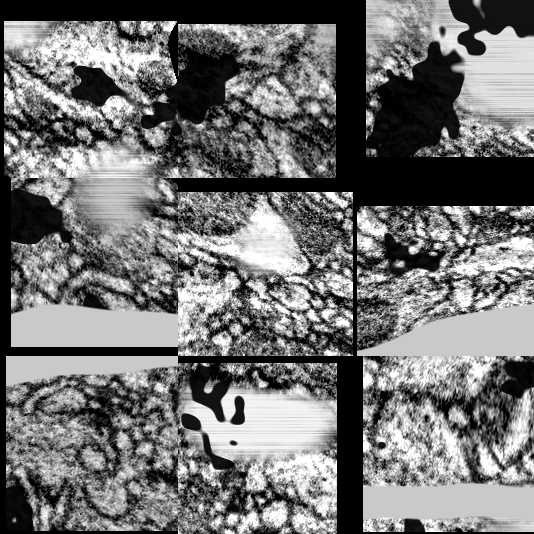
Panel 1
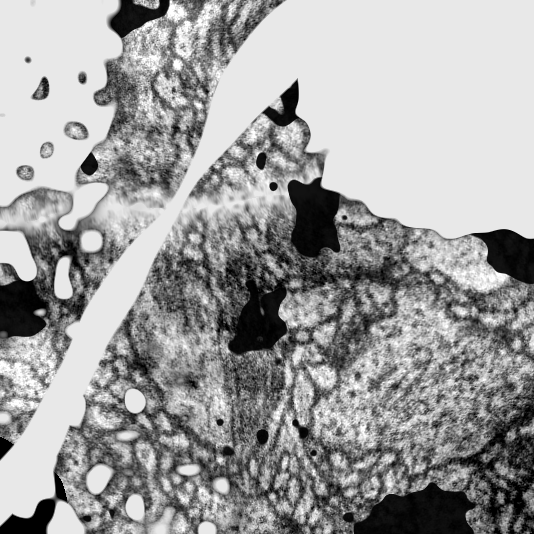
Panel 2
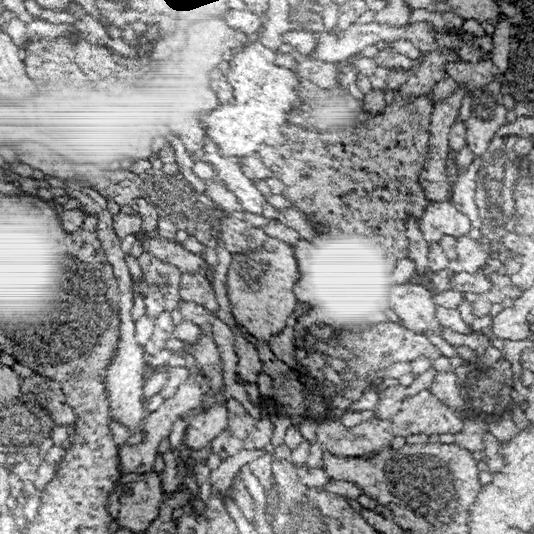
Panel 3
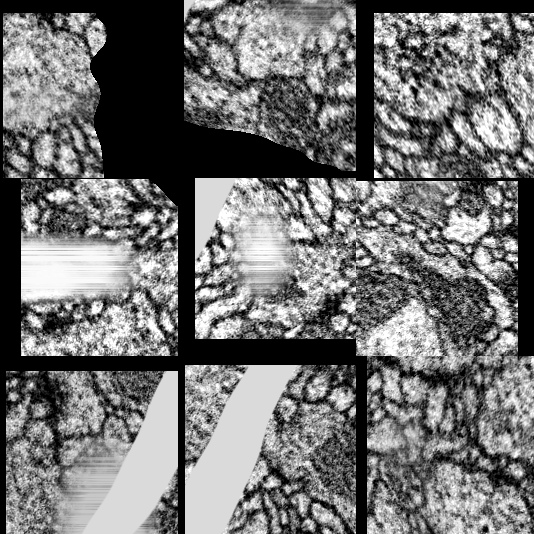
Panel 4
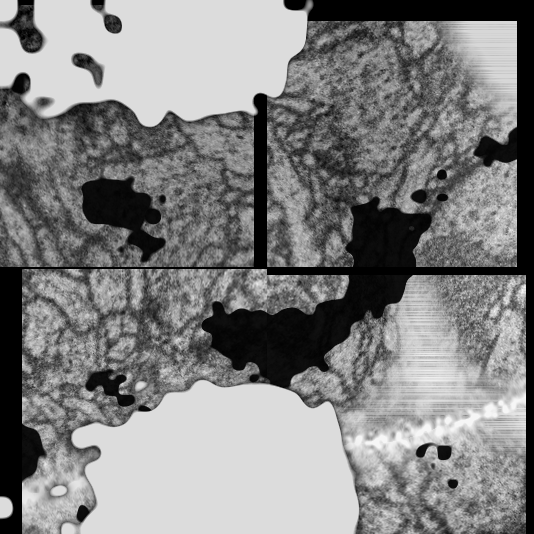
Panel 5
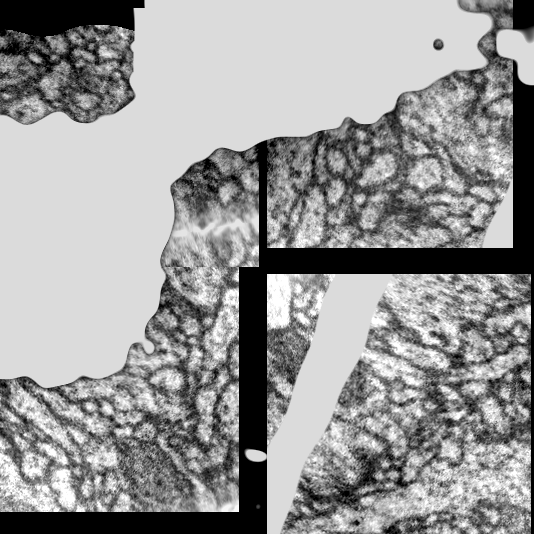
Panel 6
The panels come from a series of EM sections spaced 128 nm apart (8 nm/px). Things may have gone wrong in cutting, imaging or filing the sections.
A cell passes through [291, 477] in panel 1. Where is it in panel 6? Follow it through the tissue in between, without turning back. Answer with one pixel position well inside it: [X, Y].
[403, 238]

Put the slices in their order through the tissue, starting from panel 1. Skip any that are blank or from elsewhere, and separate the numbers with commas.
1, 4, 2, 6, 3, 5

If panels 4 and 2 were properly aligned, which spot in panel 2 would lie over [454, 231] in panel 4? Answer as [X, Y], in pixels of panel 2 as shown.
[306, 304]

